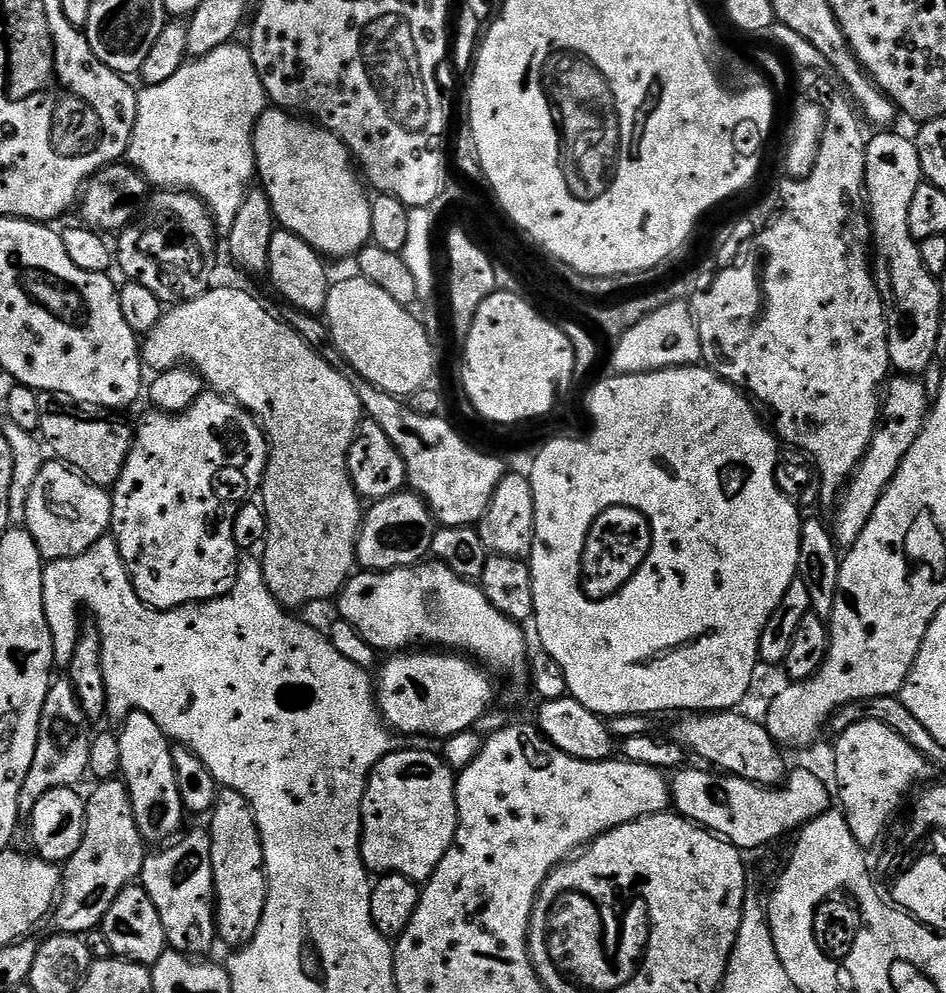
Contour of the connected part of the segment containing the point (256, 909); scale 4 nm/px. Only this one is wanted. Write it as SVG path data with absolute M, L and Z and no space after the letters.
M224 788L217 791L216 806L210 813L212 824L207 825L210 838L210 866L214 870L214 915L216 930L221 941L225 940L232 946L249 944L262 922L262 914L268 897L268 876L264 872L264 851L260 841L260 831L256 825L256 815L252 812L252 804L242 798L234 790Z

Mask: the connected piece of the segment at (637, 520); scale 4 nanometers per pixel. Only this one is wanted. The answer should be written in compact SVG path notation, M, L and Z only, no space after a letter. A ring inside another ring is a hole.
M625 505L615 508L614 516L616 516L616 549L613 552L604 552L603 523L596 523L584 537L584 545L580 552L582 578L579 579L579 589L590 602L602 602L610 594L616 593L633 576L635 570L643 565L648 555L651 555L652 531L646 514L643 514L642 510L636 510L633 505ZM604 564L616 564L620 572L612 573Z

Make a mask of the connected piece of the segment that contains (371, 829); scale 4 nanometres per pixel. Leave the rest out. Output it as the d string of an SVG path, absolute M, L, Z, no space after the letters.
M393 750L377 762L368 778L360 811L360 853L364 864L376 874L397 872L417 882L427 882L438 862L456 839L457 773L445 762L443 755L432 752L399 752Z

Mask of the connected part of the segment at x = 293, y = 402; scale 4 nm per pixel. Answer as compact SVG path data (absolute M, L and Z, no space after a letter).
M209 287L208 291L201 294L201 296L196 296L193 300L185 300L175 306L169 307L165 311L164 317L158 322L158 326L154 326L154 330L150 330L143 337L142 364L145 369L151 370L153 368L156 374L168 374L176 368L174 366L179 360L189 360L197 368L195 371L199 373L203 379L203 383L209 389L215 390L225 397L227 397L226 395L233 396L248 411L245 413L251 414L258 421L259 427L268 441L268 458L264 466L264 478L262 481L262 493L264 492L262 507L268 519L268 534L264 537L262 545L262 551L264 551L264 556L262 555L264 577L266 578L266 586L268 587L269 594L285 609L297 610L296 608L302 607L303 604L312 604L315 600L326 599L327 596L335 597L354 572L354 565L356 564L356 538L360 534L360 525L362 523L362 507L360 508L362 498L354 490L352 479L348 473L348 451L362 419L360 399L358 398L358 394L354 394L352 380L349 377L344 377L338 369L331 368L320 357L321 353L317 349L306 346L306 342L302 342L300 335L281 317L279 320L278 317L271 316L264 309L262 301L255 300L250 293L243 292L240 288L216 287Z

